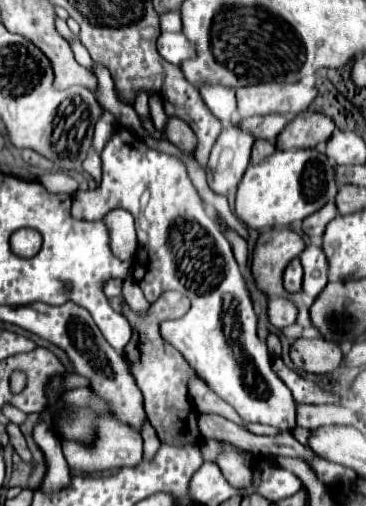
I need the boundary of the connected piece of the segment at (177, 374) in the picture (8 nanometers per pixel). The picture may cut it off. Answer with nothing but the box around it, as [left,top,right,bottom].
[123,292,201,444]

